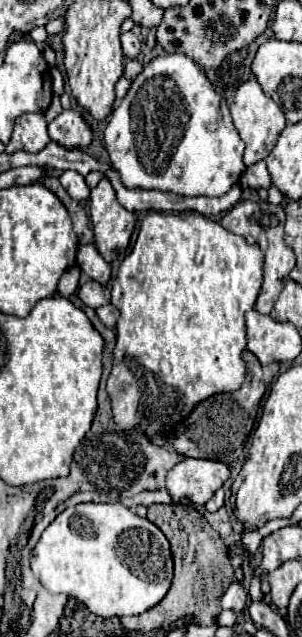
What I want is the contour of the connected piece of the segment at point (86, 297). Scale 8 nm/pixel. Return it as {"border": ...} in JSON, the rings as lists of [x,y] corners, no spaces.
{"border":[[[87,281],[87,283],[83,283],[79,287],[79,299],[87,307],[93,307],[93,309],[97,309],[97,307],[101,307],[101,305],[107,303],[107,299],[103,295],[103,287],[99,283],[95,283],[95,281]]]}

